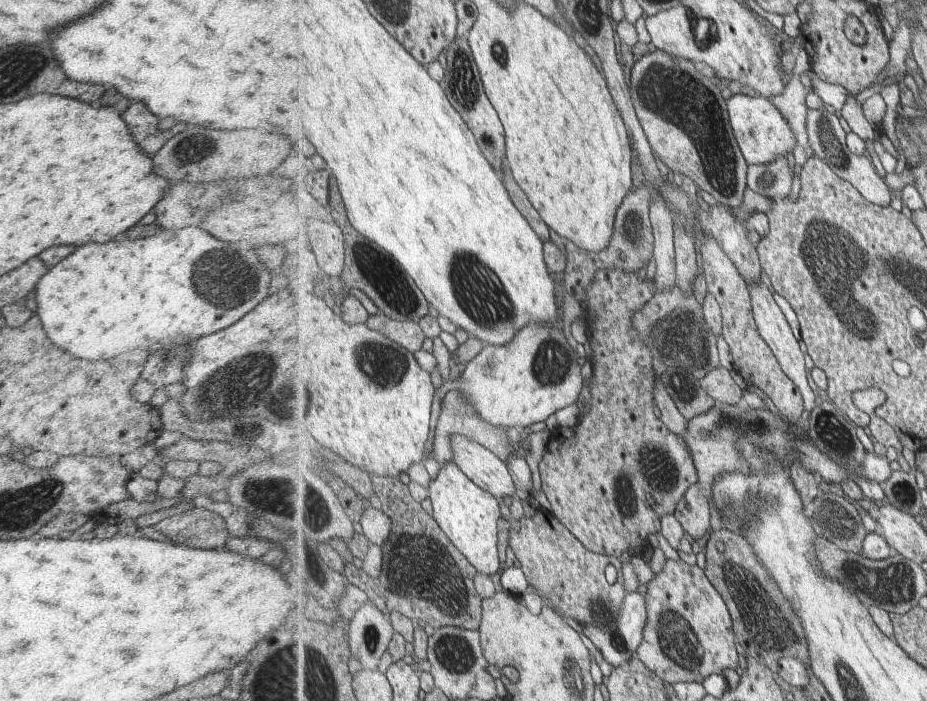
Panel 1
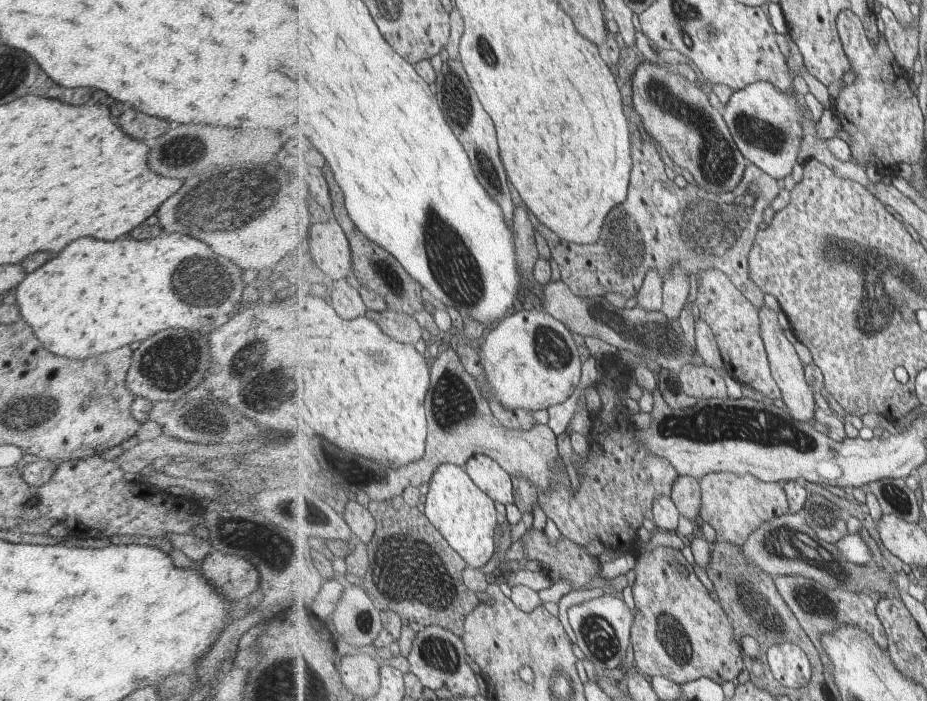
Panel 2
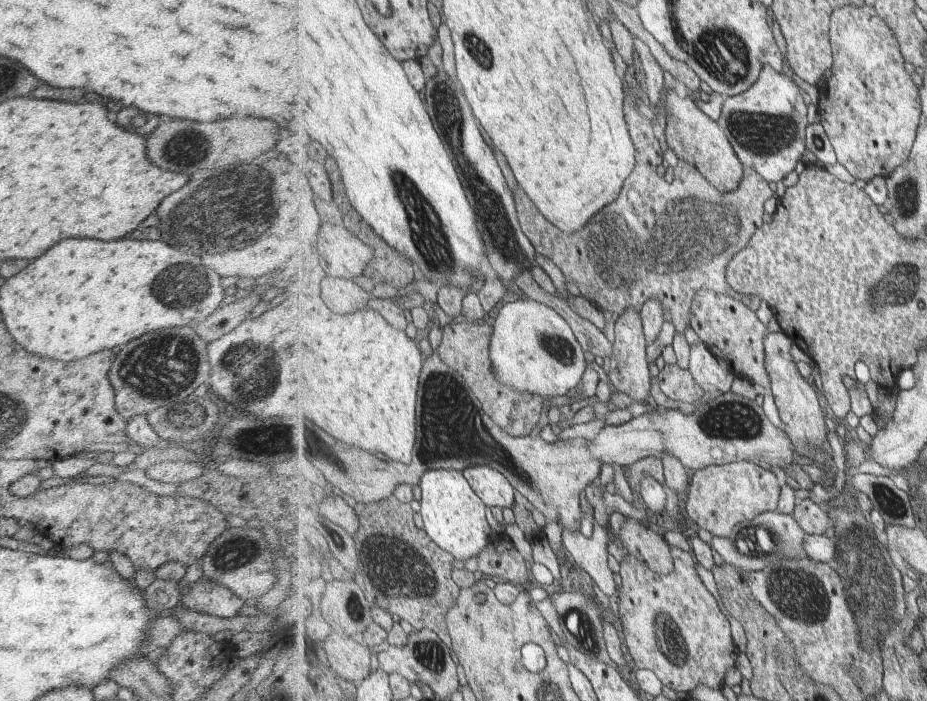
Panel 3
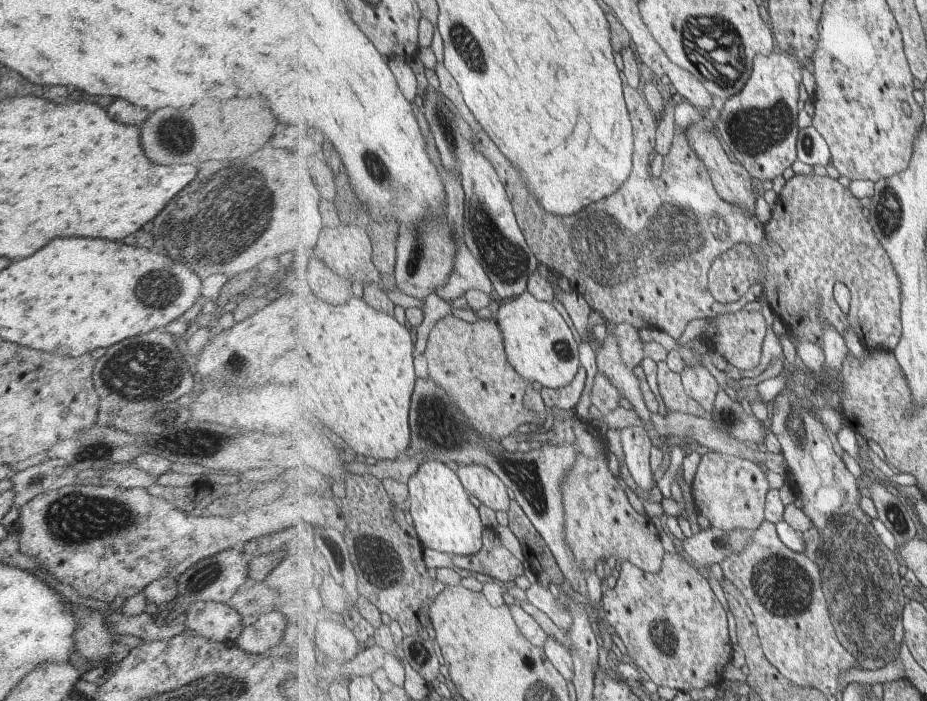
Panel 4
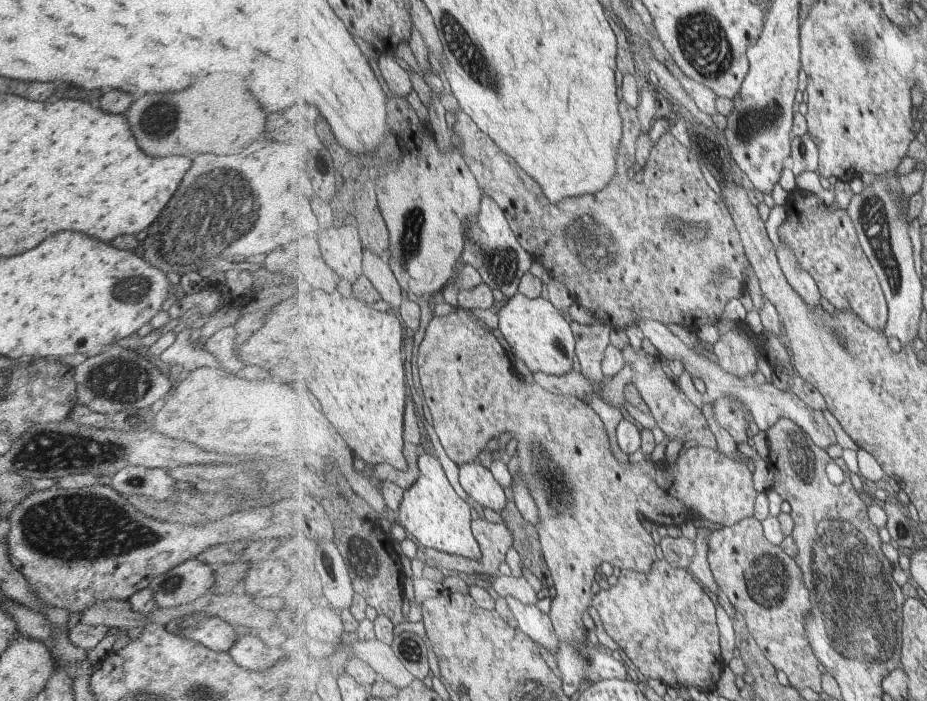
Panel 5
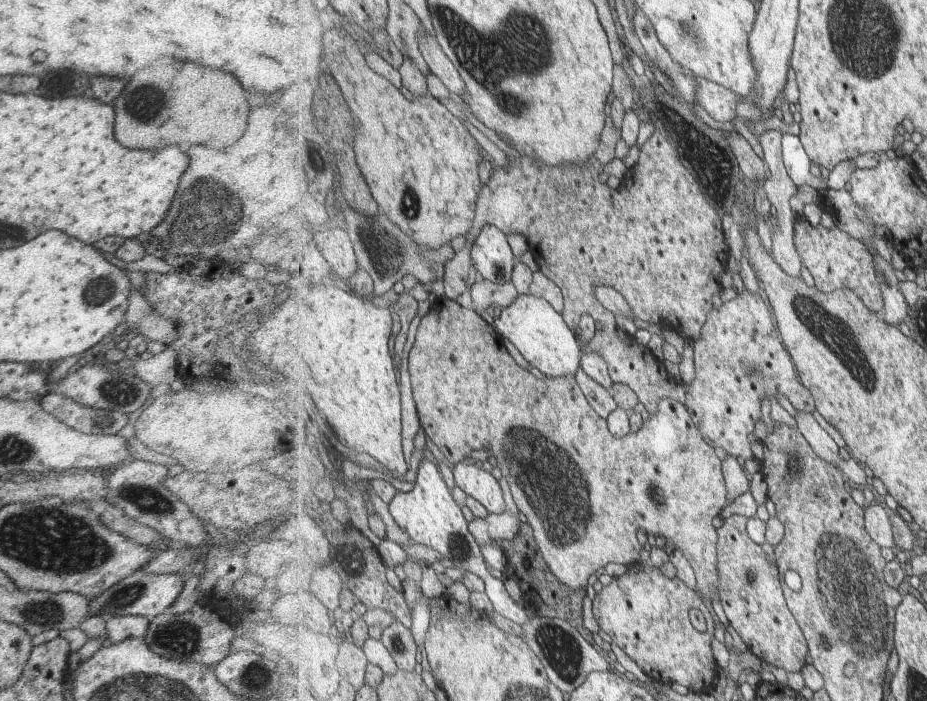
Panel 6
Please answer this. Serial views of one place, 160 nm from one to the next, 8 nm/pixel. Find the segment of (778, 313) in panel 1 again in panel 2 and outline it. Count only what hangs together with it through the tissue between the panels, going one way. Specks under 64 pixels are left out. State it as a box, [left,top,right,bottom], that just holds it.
[759,306,817,423]

